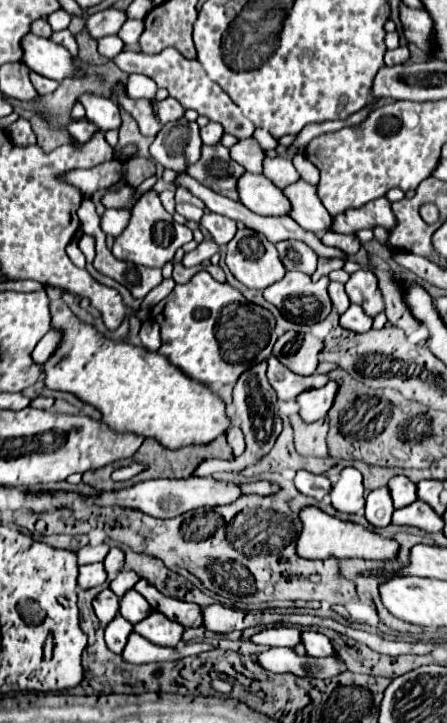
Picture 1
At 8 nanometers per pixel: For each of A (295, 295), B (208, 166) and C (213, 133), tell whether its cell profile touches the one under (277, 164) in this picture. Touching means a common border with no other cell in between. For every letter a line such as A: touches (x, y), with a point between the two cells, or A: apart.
A: apart
B: apart
C: apart

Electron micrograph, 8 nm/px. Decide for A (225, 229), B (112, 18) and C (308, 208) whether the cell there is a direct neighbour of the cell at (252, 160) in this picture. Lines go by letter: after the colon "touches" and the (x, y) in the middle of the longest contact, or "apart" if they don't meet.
A: apart
B: apart
C: apart

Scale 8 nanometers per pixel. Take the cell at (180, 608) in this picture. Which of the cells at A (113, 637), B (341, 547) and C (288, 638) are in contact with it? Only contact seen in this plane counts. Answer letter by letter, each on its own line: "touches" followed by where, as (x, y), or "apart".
A: apart
B: apart
C: apart

